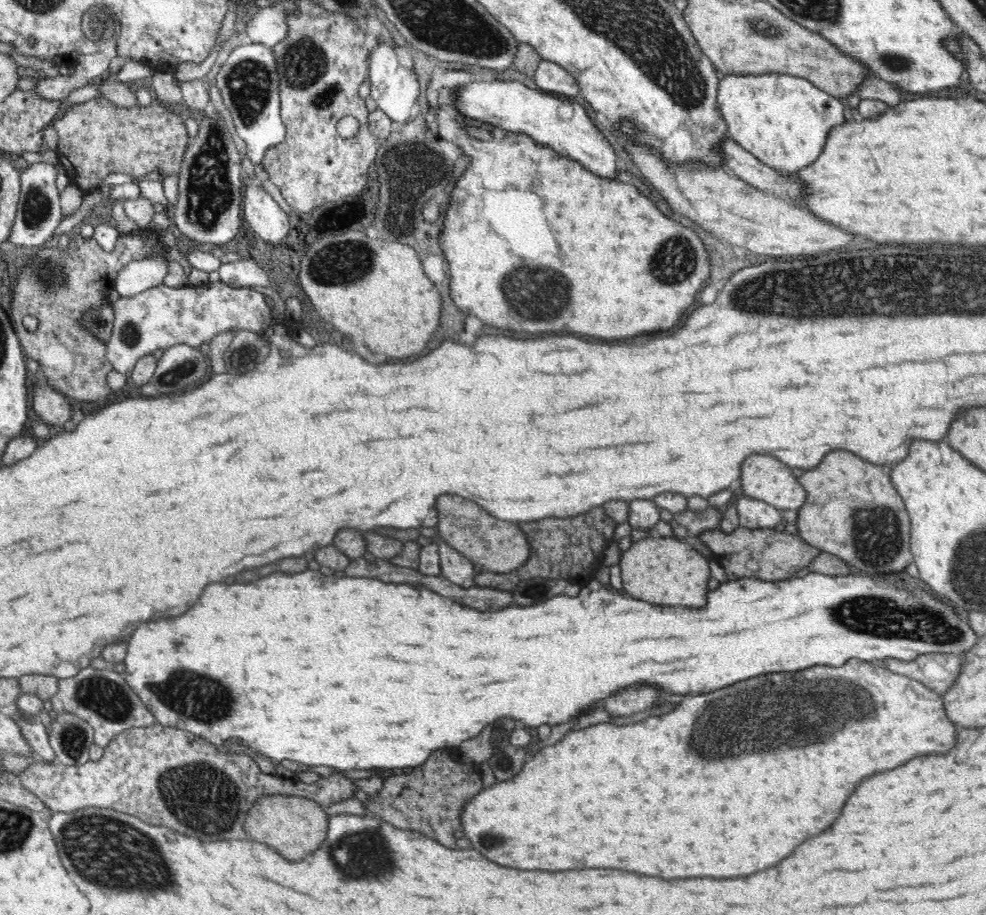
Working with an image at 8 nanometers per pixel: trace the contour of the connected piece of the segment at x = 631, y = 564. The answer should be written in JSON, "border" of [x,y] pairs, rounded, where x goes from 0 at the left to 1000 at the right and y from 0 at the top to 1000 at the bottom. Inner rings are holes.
{"border":[[[657,588],[647,597],[637,599],[637,605],[629,610],[635,645],[641,654],[665,660],[665,662],[690,662],[690,664],[714,664],[720,647],[720,612],[700,599],[698,592],[686,588]]]}

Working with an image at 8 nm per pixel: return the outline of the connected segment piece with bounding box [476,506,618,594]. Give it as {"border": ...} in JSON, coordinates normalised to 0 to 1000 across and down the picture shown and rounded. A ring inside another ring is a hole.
{"border":[[[611,553],[600,557],[598,562],[592,562],[590,566],[578,568],[576,573],[570,575],[570,568],[548,568],[546,570],[531,570],[525,573],[529,577],[529,581],[535,588],[535,595],[542,601],[542,608],[538,608],[533,621],[525,621],[523,625],[517,627],[501,627],[501,625],[491,625],[491,627],[483,627],[483,640],[485,643],[499,643],[499,645],[509,645],[509,647],[519,647],[538,636],[550,636],[550,634],[574,634],[574,636],[584,636],[584,634],[600,634],[602,625],[606,623],[606,619],[613,612],[615,599],[617,595],[623,590],[623,579],[627,575],[627,570],[623,570],[613,557]]]}

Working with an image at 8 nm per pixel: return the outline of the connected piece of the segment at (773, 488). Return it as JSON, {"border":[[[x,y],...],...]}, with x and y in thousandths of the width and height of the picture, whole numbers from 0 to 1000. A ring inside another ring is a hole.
{"border":[[[765,498],[753,505],[755,542],[777,549],[791,560],[811,557],[819,551],[815,531],[795,505],[781,498]]]}

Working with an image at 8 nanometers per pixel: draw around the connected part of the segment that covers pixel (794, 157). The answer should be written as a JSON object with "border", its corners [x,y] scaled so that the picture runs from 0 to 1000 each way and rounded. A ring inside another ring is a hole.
{"border":[[[801,81],[730,83],[728,118],[738,136],[740,149],[773,179],[795,192],[807,192],[834,168],[844,140],[860,133],[856,114],[815,85]]]}

